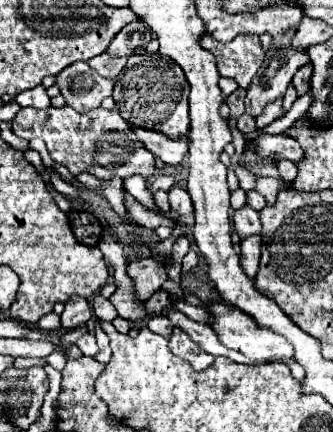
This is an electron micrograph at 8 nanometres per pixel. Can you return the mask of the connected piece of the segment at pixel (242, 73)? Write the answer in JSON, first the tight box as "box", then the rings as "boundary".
{"box":[202,34,264,88],"boundary":[[[206,34],[202,38],[202,46],[214,54],[220,76],[234,78],[242,88],[248,88],[252,76],[258,72],[258,66],[262,66],[264,60],[260,40],[248,34],[238,36],[228,44],[216,42]]]}

